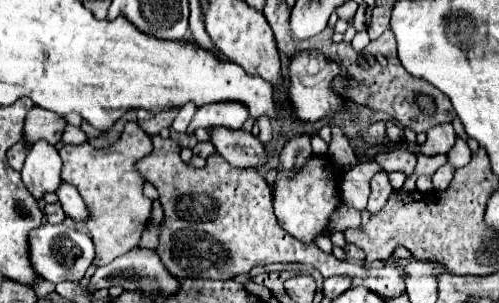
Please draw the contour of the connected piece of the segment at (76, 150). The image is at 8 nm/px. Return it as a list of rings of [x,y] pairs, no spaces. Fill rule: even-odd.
[[[129,122],[121,138],[109,148],[93,148],[89,142],[83,142],[77,146],[63,146],[59,150],[63,158],[61,180],[77,186],[77,192],[89,206],[91,216],[85,226],[91,232],[97,250],[95,264],[99,266],[105,266],[117,256],[133,250],[151,218],[151,200],[143,194],[145,178],[135,168],[137,160],[149,156],[151,150],[151,138],[145,136],[135,122]]]

